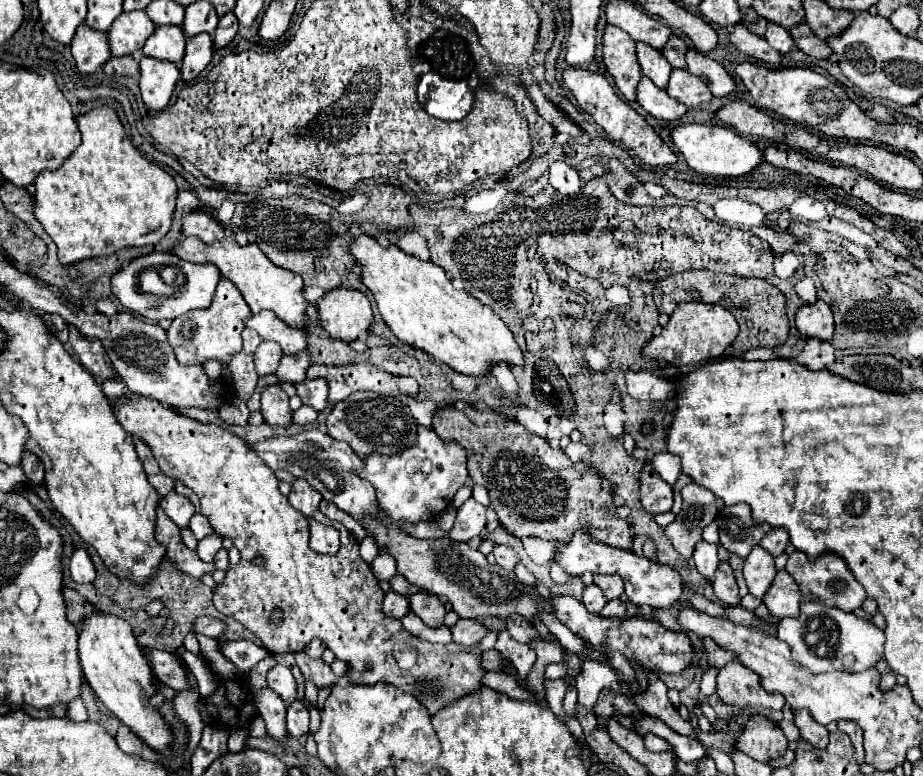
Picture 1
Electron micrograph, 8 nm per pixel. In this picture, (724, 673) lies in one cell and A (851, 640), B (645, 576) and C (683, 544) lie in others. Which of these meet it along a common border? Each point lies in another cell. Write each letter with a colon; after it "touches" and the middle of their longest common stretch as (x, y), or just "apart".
A: apart
B: apart
C: apart

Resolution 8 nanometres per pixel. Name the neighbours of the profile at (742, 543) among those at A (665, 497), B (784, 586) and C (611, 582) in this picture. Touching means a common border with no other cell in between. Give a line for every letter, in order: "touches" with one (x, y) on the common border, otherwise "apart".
A: apart
B: apart
C: apart

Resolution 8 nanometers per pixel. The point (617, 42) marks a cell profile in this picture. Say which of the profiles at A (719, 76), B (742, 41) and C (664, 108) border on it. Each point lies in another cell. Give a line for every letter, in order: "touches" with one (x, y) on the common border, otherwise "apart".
A: apart
B: apart
C: touches (635, 88)

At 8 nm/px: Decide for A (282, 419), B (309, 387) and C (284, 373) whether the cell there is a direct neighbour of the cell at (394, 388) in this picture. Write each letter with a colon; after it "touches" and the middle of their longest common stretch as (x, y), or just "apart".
A: apart
B: touches (319, 377)
C: touches (306, 371)

